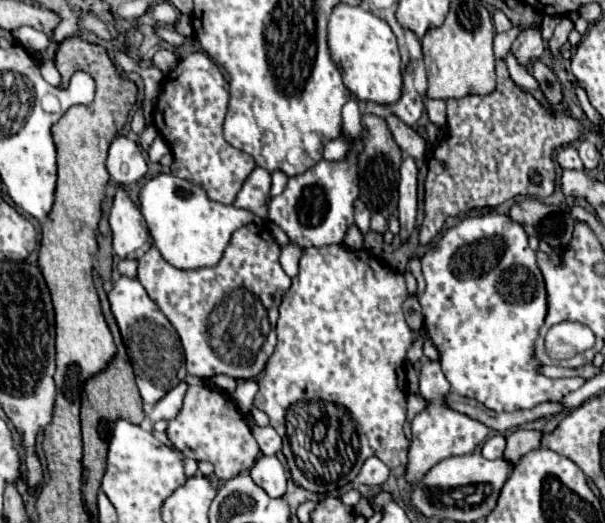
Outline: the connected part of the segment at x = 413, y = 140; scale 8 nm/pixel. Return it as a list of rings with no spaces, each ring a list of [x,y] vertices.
[[[388,116],[386,118],[388,122],[388,128],[396,140],[396,144],[402,148],[404,154],[412,156],[414,160],[418,158],[424,158],[424,152],[426,152],[426,140],[414,132],[410,126],[406,126],[402,120],[398,120],[396,116]]]

